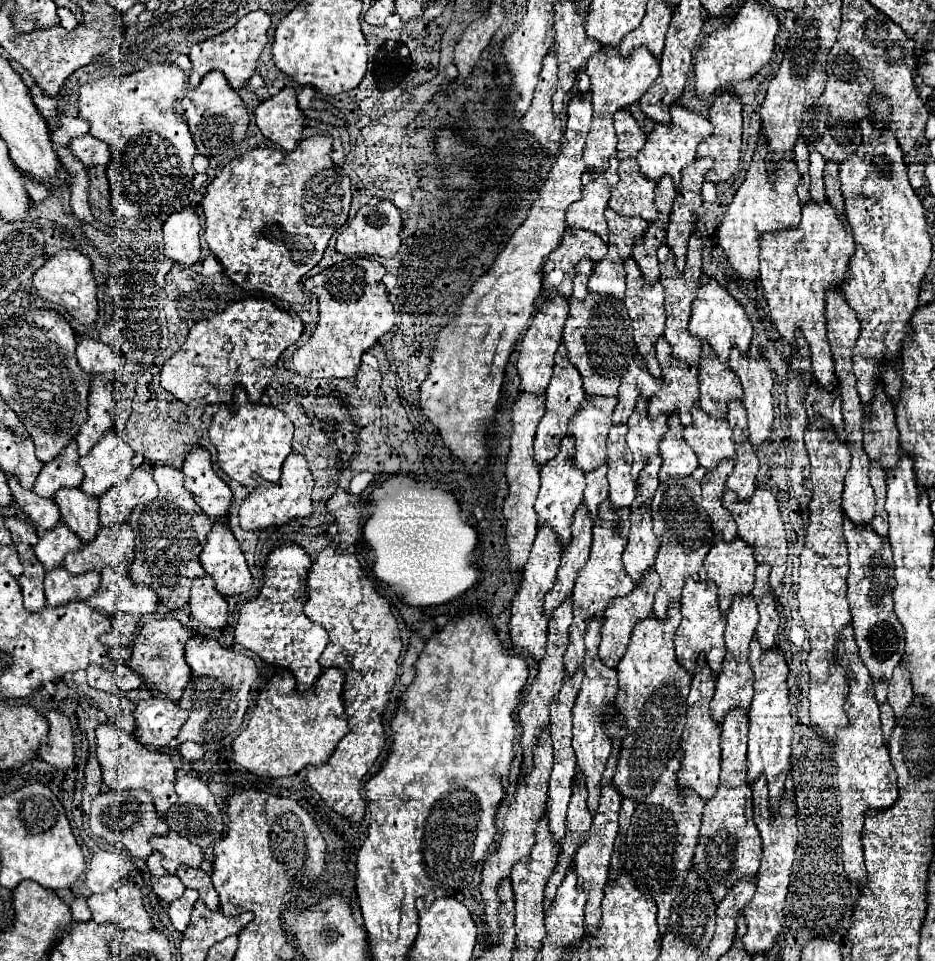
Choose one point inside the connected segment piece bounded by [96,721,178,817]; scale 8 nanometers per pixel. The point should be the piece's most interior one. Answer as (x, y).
(126, 764)

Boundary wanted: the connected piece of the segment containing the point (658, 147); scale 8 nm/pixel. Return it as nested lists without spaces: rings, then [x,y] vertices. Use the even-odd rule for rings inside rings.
[[[678,103],[670,107],[670,115],[672,115],[672,121],[668,125],[656,125],[654,131],[648,135],[646,145],[638,153],[636,161],[640,165],[640,173],[646,179],[658,183],[664,175],[670,175],[670,179],[678,185],[680,183],[680,171],[684,167],[688,167],[690,163],[694,163],[698,145],[706,137],[712,135],[712,123],[706,117],[698,115],[698,113],[692,113],[692,111],[682,109]]]

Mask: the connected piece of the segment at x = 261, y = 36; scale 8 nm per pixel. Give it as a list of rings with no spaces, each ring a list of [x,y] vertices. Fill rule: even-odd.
[[[252,11],[248,13],[246,17],[242,17],[234,27],[226,29],[224,33],[220,35],[214,35],[202,43],[196,43],[190,47],[190,61],[192,61],[192,75],[188,79],[190,87],[196,87],[200,83],[200,79],[212,71],[212,69],[222,69],[228,83],[234,87],[234,89],[240,89],[248,83],[250,75],[254,73],[256,69],[256,59],[260,55],[260,51],[264,49],[266,41],[268,41],[268,29],[270,29],[270,15],[268,13],[258,13],[258,11]]]

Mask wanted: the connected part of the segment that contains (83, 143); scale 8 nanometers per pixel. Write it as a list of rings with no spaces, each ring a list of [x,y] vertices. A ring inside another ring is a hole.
[[[82,135],[70,141],[72,153],[84,163],[84,167],[98,167],[110,161],[108,145],[104,141],[94,139],[92,135]]]

